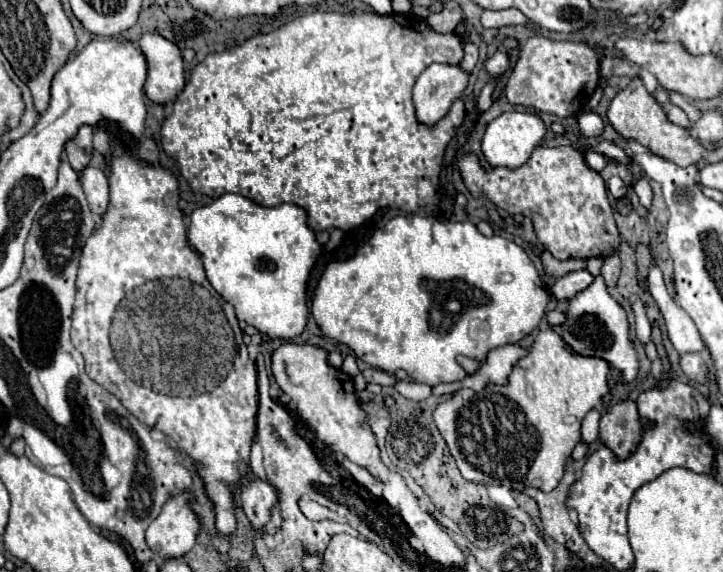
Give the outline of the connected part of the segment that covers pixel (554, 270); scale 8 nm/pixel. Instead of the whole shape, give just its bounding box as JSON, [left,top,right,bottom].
[542,251,586,277]

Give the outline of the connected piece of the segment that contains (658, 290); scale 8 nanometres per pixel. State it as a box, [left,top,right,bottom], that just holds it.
[648,265,704,353]

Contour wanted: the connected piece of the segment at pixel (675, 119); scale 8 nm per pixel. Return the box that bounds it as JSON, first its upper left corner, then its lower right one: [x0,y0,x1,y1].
[666,107,690,129]

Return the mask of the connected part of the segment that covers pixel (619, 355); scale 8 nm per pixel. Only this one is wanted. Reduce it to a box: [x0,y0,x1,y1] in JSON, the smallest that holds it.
[560,274,638,383]

